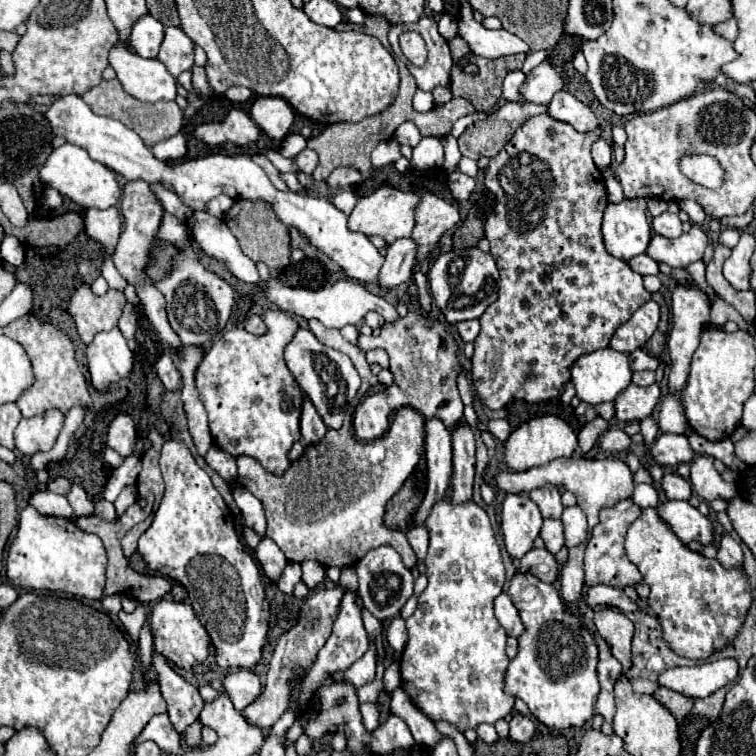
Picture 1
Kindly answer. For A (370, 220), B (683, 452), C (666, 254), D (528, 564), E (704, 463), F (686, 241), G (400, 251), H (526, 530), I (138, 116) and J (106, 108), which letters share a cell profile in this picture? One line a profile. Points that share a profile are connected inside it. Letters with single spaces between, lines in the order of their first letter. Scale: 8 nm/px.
A
B
C F
D
E
G
H
I J

